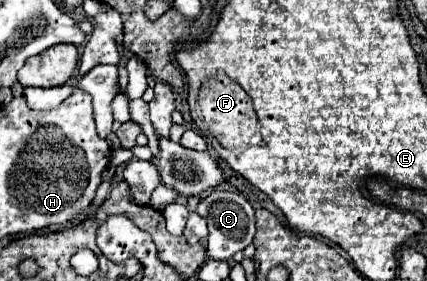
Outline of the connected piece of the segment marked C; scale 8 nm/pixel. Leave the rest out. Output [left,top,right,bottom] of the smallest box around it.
[196,189,254,261]

